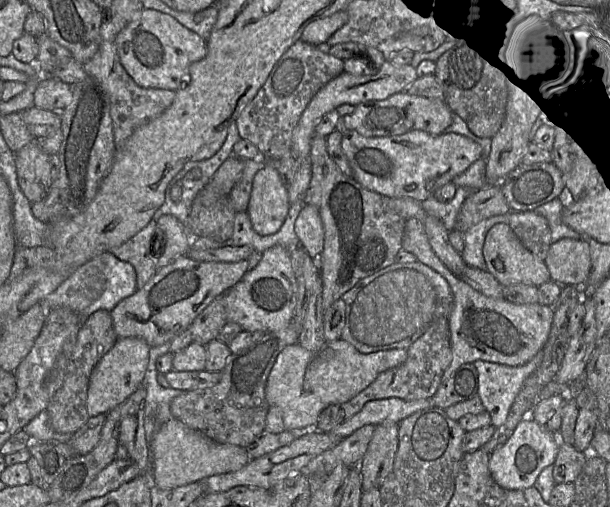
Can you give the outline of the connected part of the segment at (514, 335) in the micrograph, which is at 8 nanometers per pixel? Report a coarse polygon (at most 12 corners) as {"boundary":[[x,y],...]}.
{"boundary":[[421,219],[402,248],[440,273],[454,303],[452,360],[529,362],[554,308],[486,296],[433,251]]}

